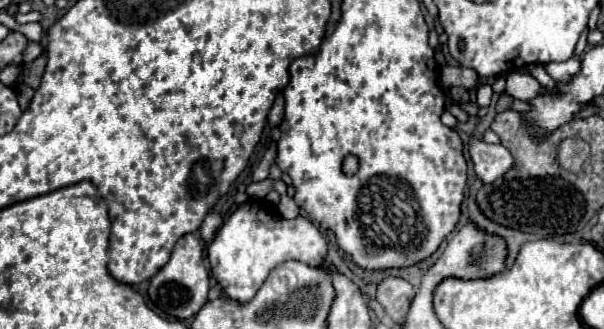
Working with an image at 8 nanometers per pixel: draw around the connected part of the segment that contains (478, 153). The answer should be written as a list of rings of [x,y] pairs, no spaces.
[[[472,136],[468,150],[476,178],[486,184],[508,172],[508,168],[512,168],[512,154],[502,144],[486,144]]]

